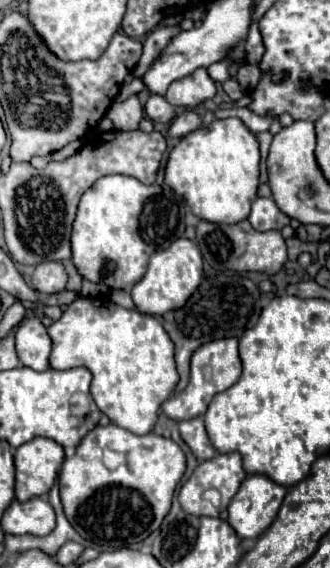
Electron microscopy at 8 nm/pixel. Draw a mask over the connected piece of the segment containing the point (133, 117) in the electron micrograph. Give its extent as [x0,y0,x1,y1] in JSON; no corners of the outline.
[107,95,143,131]

